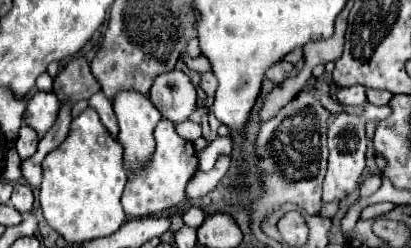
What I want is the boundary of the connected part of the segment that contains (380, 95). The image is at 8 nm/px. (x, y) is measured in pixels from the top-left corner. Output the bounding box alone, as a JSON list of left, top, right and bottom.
[366,90,392,106]

